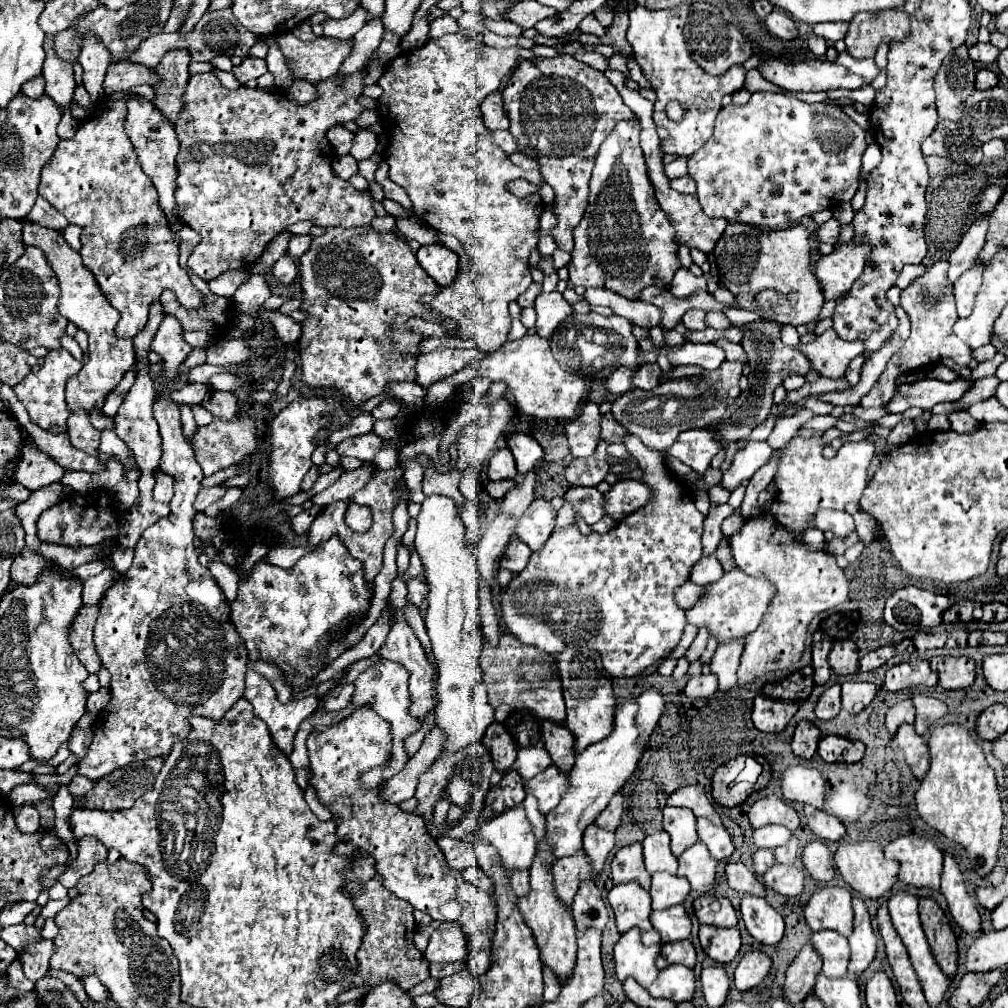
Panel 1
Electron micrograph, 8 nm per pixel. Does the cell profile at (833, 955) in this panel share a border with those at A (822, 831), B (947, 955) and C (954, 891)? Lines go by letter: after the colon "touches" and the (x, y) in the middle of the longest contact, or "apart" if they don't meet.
A: apart
B: apart
C: apart

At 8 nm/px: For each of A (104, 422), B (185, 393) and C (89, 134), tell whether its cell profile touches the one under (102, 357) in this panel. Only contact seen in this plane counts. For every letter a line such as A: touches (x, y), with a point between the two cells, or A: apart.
A: touches (90, 419)
B: apart
C: touches (104, 297)

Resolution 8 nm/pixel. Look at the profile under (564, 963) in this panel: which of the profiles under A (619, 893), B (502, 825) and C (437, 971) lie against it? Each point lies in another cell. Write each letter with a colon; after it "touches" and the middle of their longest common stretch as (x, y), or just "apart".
A: apart
B: touches (534, 857)
C: apart

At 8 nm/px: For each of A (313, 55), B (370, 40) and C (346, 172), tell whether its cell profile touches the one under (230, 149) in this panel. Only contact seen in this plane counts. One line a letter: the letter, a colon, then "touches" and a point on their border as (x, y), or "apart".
A: touches (325, 79)
B: touches (348, 76)
C: touches (334, 172)

